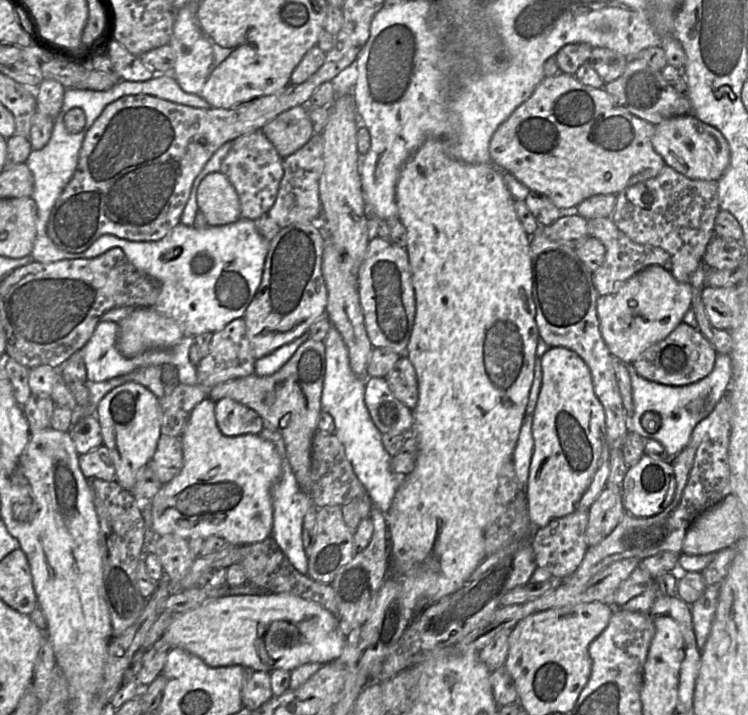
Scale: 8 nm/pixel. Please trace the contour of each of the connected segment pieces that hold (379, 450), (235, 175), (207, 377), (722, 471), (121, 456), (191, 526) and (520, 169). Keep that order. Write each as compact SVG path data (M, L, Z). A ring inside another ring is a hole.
M330 327L323 343L326 366L321 394L321 410L333 417L334 434L343 444L356 476L366 488L374 507L386 514L402 482L402 477L392 471L392 456L384 448L381 441L382 433L374 424L365 405L366 379L357 376L352 371L348 349L336 328Z
M262 130L233 140L231 149L221 163L220 172L227 177L238 195L241 218L256 220L273 206L283 176L282 160Z
M243 318L234 319L222 330L213 333L208 355L196 366L197 384L212 389L226 381L249 376L255 373L255 361L247 338L245 321Z
M725 394L712 412L695 426L688 445L671 458L676 491L670 505L651 517L635 517L625 512L615 529L599 543L588 547L577 570L563 580L568 580L568 584L584 585L611 563L625 558L637 558L641 561L664 551L680 556L686 532L695 519L732 492L728 463L730 432L731 403L729 394Z
M127 382L103 397L96 409L96 416L102 430L103 445L109 449L114 461L116 481L131 492L138 471L152 459L161 436L159 399L143 385Z
M209 397L190 413L181 435L184 465L181 472L162 486L153 497L152 529L157 536L174 535L185 539L211 536L225 539L233 546L262 542L272 536L273 505L271 489L282 471L282 458L275 445L260 435L225 436L215 417L216 402Z
M559 72L552 77L544 78L531 96L498 127L491 138L489 154L491 162L495 166L509 172L530 191L546 196L557 208L563 210L576 207L584 200L595 195L617 195L627 187L656 177L664 168L665 162L652 146L651 137L654 134L654 130L655 125L632 115L625 109L617 107L604 88L593 88L583 85L574 75Z

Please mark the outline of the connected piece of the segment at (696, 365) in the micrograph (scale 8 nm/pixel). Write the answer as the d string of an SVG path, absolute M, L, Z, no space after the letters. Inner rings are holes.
M681 322L666 338L646 349L633 364L637 373L647 380L663 385L683 386L710 374L716 357L716 350L698 328Z

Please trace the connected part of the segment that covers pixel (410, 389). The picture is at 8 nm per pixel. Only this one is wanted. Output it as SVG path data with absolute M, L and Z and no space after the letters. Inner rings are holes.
M401 355L385 377L393 395L413 410L418 402L418 382L415 369L407 356Z

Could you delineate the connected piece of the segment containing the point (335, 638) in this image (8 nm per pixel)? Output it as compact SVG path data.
M259 593L222 596L195 609L174 615L162 635L171 647L182 648L210 667L242 666L249 671L293 671L306 663L328 664L338 659L345 646L344 627L337 616L319 603L293 594Z

